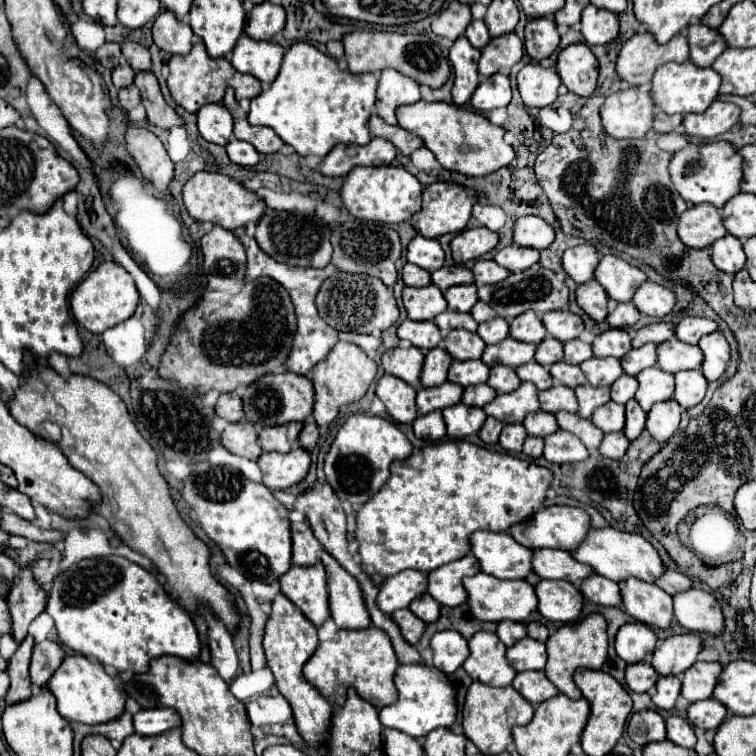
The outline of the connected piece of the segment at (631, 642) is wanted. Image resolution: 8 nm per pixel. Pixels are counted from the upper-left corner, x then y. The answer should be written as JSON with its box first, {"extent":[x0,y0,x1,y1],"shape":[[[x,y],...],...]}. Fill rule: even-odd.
{"extent":[616,624,656,664],"shape":[[[624,624],[616,634],[616,652],[626,664],[638,664],[652,656],[656,640],[656,634],[646,624]]]}

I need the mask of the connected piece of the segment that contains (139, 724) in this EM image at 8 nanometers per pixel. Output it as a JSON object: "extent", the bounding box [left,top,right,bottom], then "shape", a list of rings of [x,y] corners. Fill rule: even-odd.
{"extent":[134,708,180,736],"shape":[[[150,708],[134,714],[134,732],[140,736],[156,736],[180,726],[180,716],[174,708]]]}

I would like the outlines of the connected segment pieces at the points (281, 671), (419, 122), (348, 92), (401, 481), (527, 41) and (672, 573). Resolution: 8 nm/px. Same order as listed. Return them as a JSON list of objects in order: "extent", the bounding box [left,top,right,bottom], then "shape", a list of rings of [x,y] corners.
[{"extent":[264,594,332,748],"shape":[[[278,594],[272,602],[272,614],[266,622],[266,634],[264,634],[264,652],[270,670],[274,672],[276,686],[280,694],[288,700],[294,712],[294,720],[298,726],[300,736],[310,742],[312,746],[320,748],[322,742],[326,740],[326,730],[330,726],[330,714],[332,714],[332,704],[304,678],[302,668],[306,660],[314,654],[318,646],[318,636],[316,636],[316,626],[282,594]]]},{"extent":[398,100,514,172],"shape":[[[418,100],[410,106],[400,106],[398,124],[404,130],[418,134],[424,146],[434,152],[436,160],[452,172],[496,172],[514,160],[514,148],[504,142],[504,128],[494,126],[484,114],[460,108],[448,102]]]},{"extent":[248,42,378,156],"shape":[[[296,42],[286,54],[282,62],[282,70],[278,78],[270,84],[268,90],[252,98],[250,102],[250,112],[248,112],[248,122],[254,126],[268,126],[276,130],[276,134],[290,144],[298,154],[316,154],[316,156],[326,156],[336,144],[368,144],[372,140],[370,130],[368,130],[368,118],[374,110],[376,102],[376,88],[378,80],[374,74],[350,74],[338,68],[338,64],[322,54],[318,48],[306,44],[306,42]]]},{"extent":[356,440,554,576],"shape":[[[444,440],[440,444],[428,444],[410,458],[392,462],[390,472],[392,476],[384,488],[376,492],[356,516],[360,562],[364,566],[374,566],[382,576],[392,576],[408,568],[428,574],[442,564],[470,554],[468,538],[476,530],[504,532],[512,524],[528,520],[544,506],[546,492],[554,480],[554,474],[544,466],[530,464],[528,460],[506,452],[492,452],[466,440]]]},{"extent":[524,18,560,60],"shape":[[[536,18],[526,24],[524,30],[524,48],[532,60],[542,60],[552,56],[560,44],[560,34],[552,18]]]},{"extent":[656,570,694,596],"shape":[[[666,570],[666,572],[664,572],[664,578],[658,578],[658,580],[656,580],[656,586],[660,586],[662,590],[666,590],[670,596],[674,596],[674,594],[678,594],[680,590],[692,588],[694,584],[692,584],[692,580],[690,580],[686,574],[682,574],[682,572],[678,572],[678,570]]]}]

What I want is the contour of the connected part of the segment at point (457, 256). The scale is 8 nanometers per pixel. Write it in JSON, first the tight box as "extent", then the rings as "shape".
{"extent":[450,228,500,264],"shape":[[[470,228],[470,230],[462,230],[460,234],[454,236],[454,240],[450,242],[452,248],[452,258],[456,264],[464,264],[470,262],[490,250],[496,248],[500,236],[488,228]]]}

